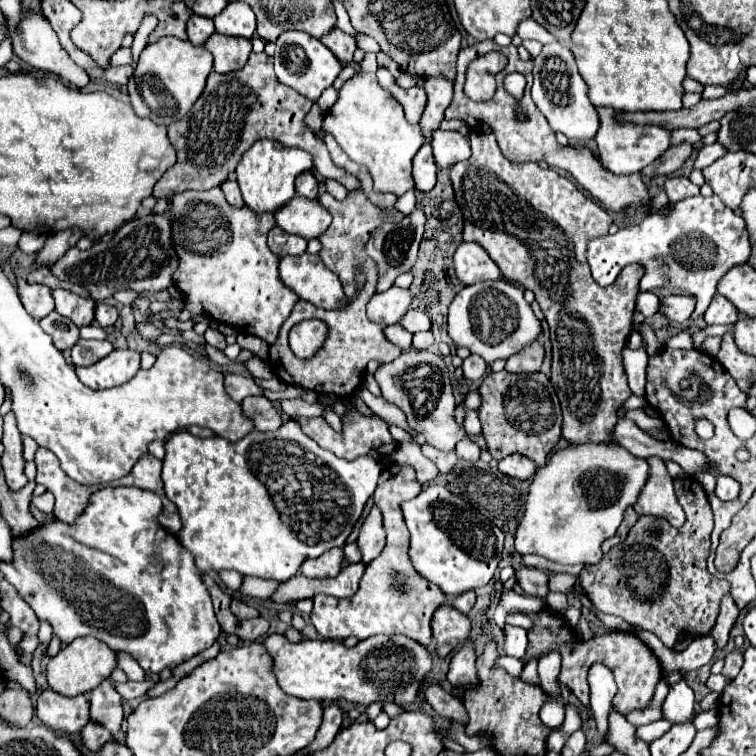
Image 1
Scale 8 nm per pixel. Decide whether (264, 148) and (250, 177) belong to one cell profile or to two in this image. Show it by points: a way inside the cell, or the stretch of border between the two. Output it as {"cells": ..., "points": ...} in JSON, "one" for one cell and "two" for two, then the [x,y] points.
{"cells":"one","points":[[265,164]]}

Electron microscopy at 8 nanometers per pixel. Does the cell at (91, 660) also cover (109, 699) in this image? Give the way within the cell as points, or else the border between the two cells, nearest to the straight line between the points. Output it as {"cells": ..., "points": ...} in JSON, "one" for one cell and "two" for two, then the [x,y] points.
{"cells":"two","points":[[87,695],[88,692],[91,692],[93,689],[95,689],[95,687],[98,687],[99,683],[102,683],[105,679],[109,678]]}

